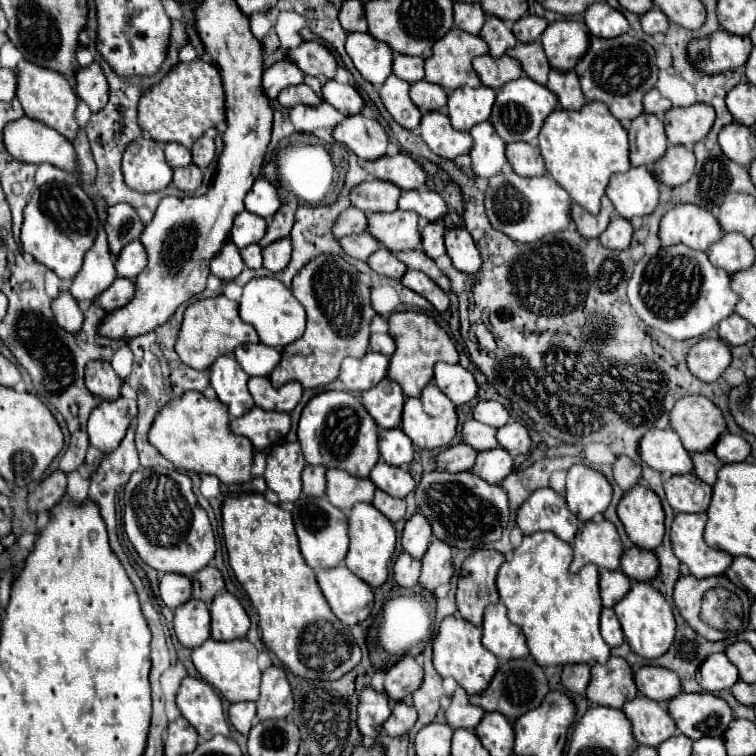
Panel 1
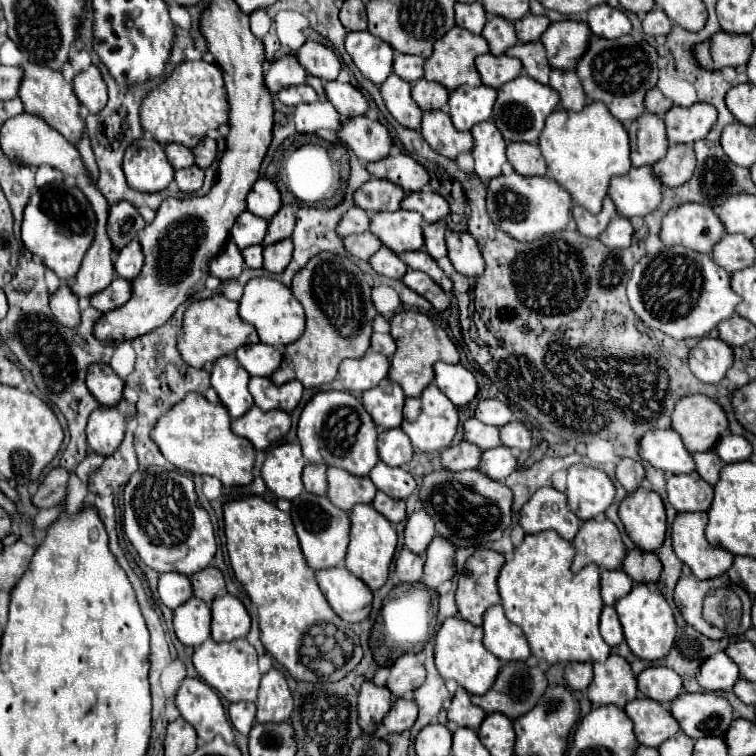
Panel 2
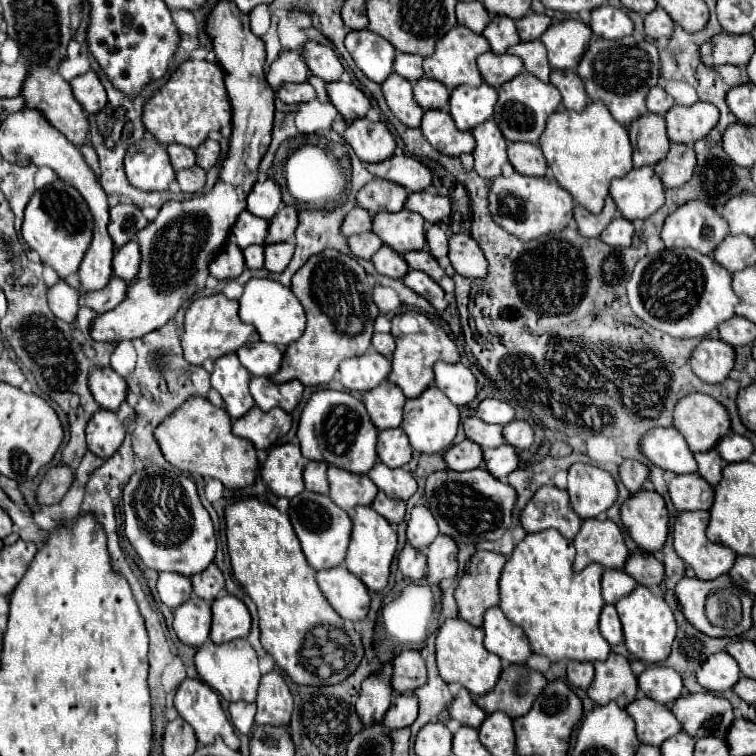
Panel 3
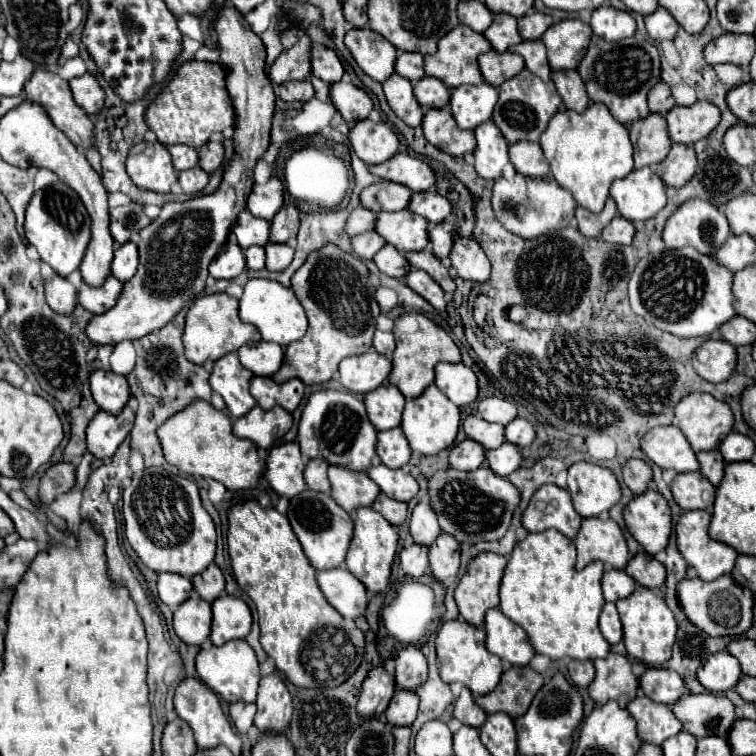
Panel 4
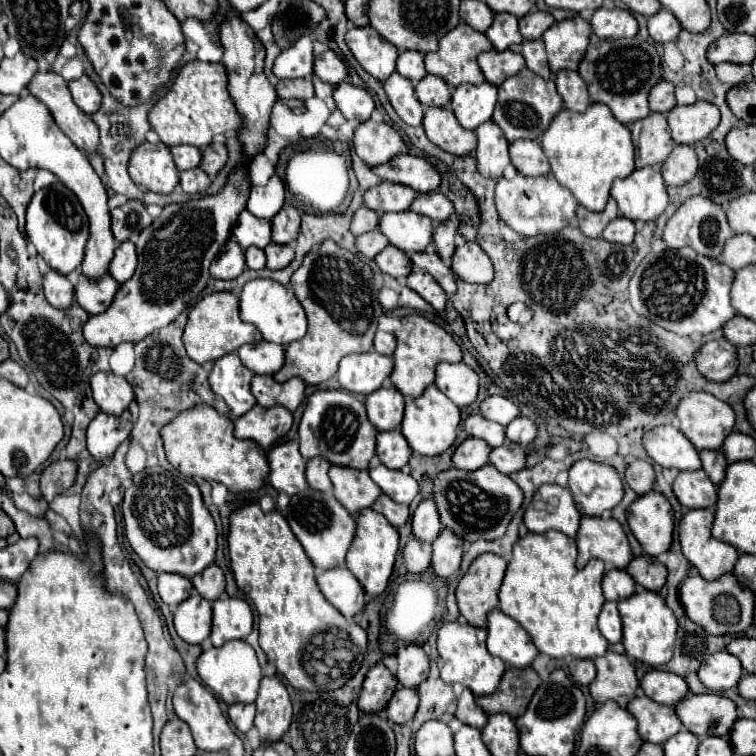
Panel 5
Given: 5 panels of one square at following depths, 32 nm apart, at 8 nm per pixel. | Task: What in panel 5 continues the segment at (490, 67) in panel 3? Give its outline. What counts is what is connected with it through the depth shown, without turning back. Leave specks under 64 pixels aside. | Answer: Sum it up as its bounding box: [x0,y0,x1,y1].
[478,48,524,86]

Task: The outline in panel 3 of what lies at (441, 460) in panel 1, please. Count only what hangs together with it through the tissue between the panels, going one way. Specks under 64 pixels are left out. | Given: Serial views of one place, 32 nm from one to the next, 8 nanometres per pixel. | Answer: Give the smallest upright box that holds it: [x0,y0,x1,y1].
[446,440,484,470]

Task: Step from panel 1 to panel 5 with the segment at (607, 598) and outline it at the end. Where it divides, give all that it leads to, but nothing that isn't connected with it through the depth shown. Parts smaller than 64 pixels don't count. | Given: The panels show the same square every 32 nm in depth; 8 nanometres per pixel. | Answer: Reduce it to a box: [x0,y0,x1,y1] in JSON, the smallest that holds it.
[602,568,636,600]

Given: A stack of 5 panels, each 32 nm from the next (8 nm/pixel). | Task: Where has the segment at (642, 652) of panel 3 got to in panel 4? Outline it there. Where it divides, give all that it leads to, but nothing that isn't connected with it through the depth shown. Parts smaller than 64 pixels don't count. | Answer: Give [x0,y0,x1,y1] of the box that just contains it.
[618,588,676,666]

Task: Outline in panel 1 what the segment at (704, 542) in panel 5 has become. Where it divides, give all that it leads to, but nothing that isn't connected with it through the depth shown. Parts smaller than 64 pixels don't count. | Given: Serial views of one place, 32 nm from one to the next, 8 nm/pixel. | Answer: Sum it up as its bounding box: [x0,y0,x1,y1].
[670,514,734,578]

